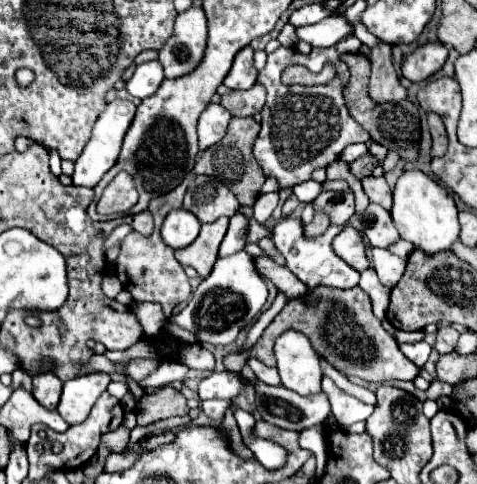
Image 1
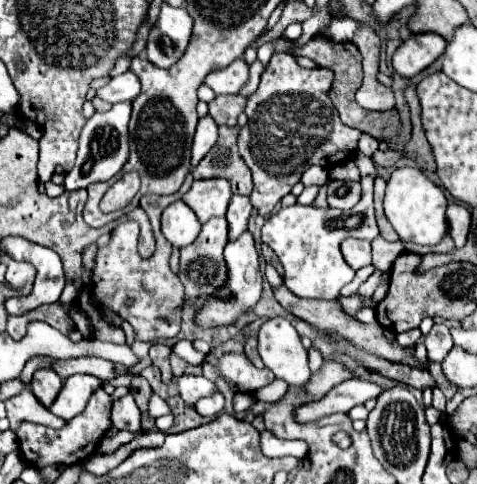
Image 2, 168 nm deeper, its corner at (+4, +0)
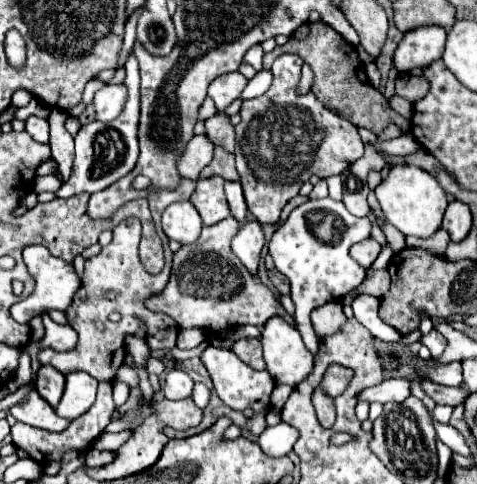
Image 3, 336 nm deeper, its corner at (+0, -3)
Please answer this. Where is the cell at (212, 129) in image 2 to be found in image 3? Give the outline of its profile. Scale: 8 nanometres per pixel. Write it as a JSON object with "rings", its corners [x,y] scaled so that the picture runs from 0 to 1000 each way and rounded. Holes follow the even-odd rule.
{"rings":[[[407,281],[390,298],[382,322],[369,335],[377,368],[415,372],[419,351],[428,343],[436,343],[444,331],[444,310],[449,310],[449,298],[440,298],[440,289],[432,289],[432,281]]]}

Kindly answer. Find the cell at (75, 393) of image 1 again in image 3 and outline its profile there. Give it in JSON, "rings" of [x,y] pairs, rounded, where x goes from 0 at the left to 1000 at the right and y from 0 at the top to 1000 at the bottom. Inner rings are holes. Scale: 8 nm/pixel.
{"rings":[[[180,769],[138,773],[138,802],[134,802],[134,818],[117,843],[117,855],[138,868],[155,868],[155,864],[172,860],[197,835],[201,798],[205,798],[205,789]]]}

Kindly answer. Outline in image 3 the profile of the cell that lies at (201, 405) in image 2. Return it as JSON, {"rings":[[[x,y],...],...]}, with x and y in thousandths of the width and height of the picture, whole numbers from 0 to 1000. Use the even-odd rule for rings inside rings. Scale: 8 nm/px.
{"rings":[[[411,789],[411,793],[407,793],[407,810],[403,810],[403,826],[407,826],[419,843],[432,843],[436,831],[440,831],[440,806],[436,806],[423,789]]]}

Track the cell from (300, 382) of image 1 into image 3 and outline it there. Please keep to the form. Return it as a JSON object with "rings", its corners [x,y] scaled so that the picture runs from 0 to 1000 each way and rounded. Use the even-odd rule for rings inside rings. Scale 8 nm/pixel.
{"rings":[[[566,657],[549,682],[549,715],[558,764],[583,793],[621,798],[650,773],[658,736],[637,715],[621,678],[608,678],[591,657]]]}

